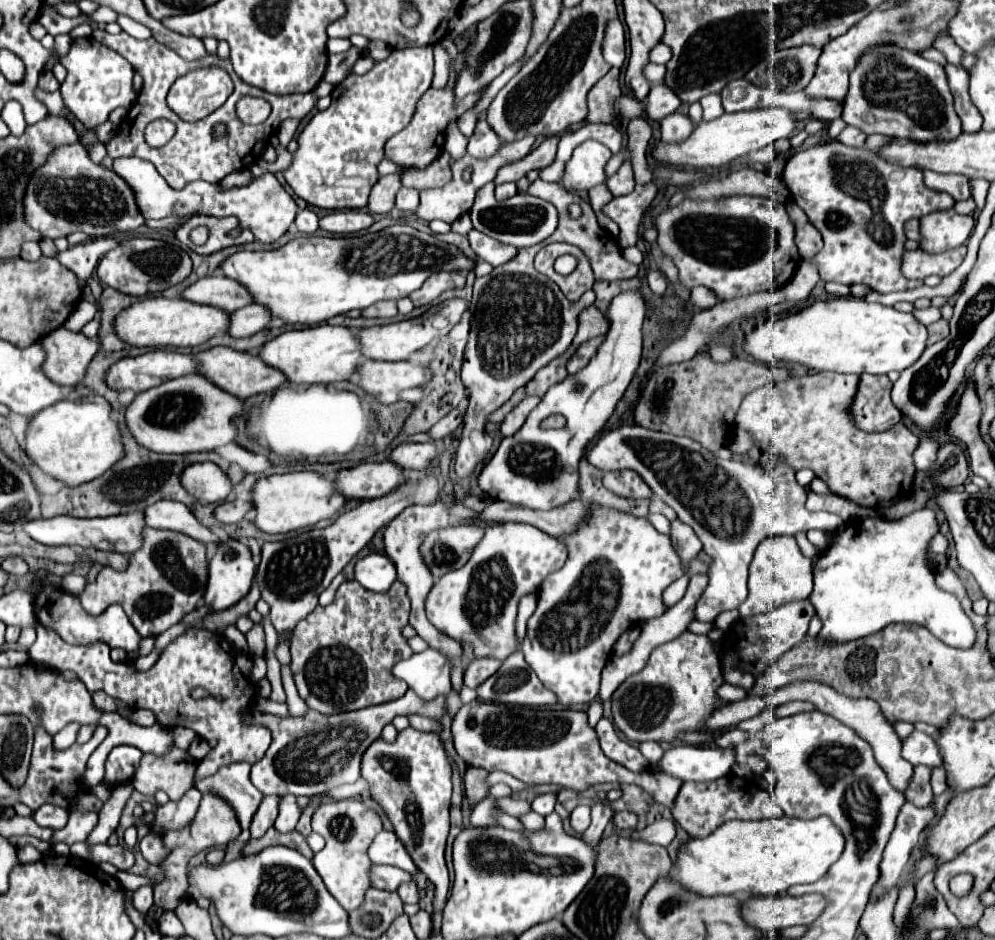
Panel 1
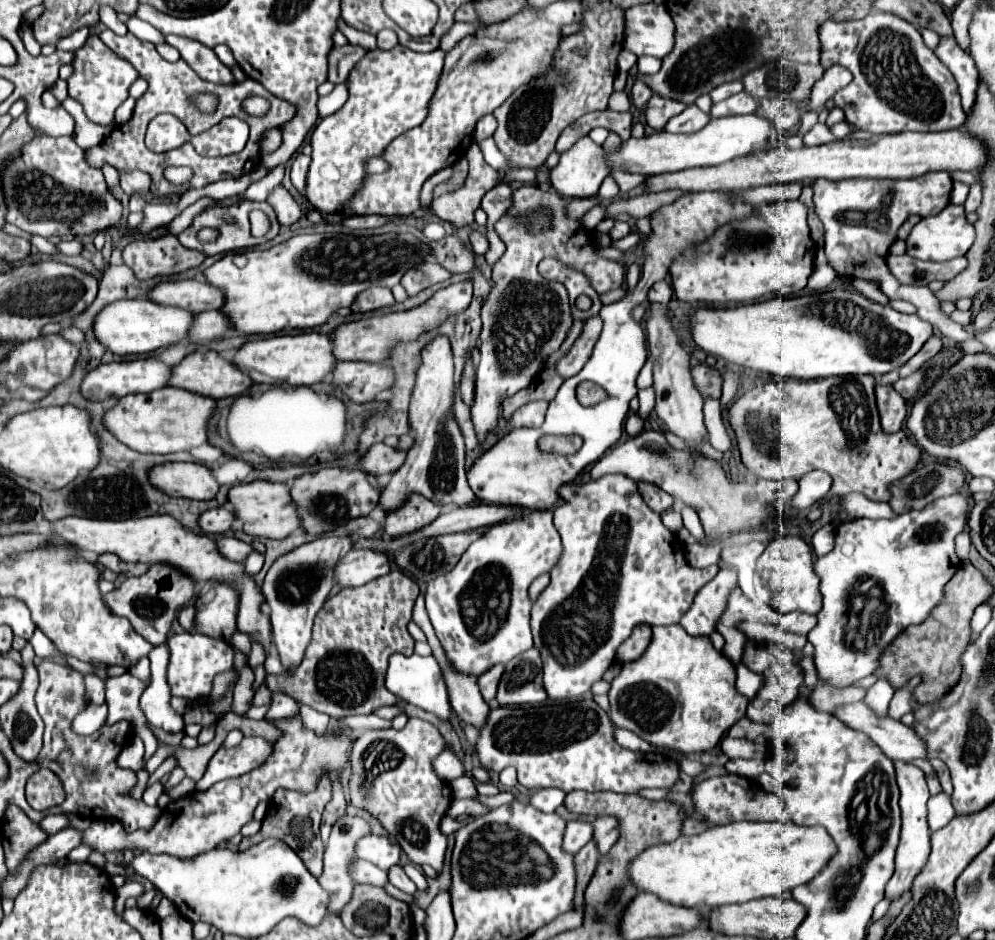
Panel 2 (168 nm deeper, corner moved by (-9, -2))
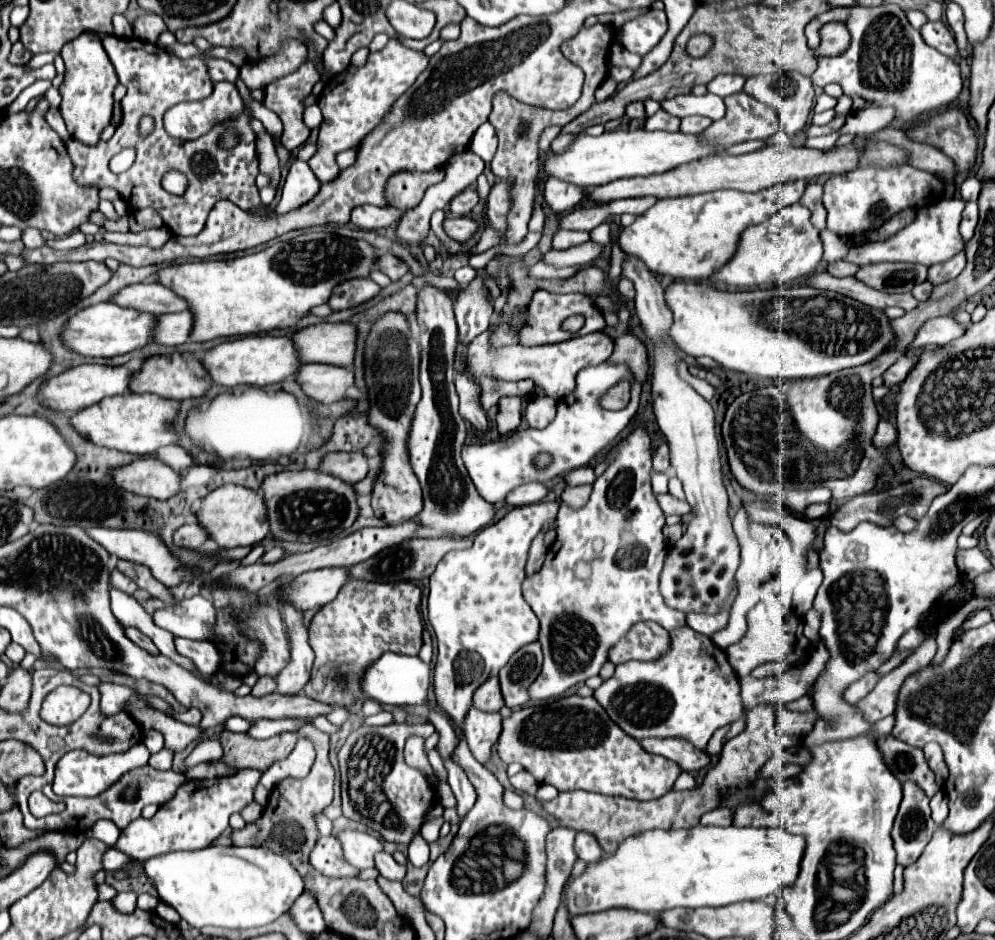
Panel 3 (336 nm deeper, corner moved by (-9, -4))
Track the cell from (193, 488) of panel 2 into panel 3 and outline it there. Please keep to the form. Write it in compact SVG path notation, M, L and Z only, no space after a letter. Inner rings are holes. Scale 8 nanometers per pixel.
M145 454L134 455L138 457L135 462L109 472L117 488L157 500L167 500L181 490L181 476L167 464L155 458L145 458Z

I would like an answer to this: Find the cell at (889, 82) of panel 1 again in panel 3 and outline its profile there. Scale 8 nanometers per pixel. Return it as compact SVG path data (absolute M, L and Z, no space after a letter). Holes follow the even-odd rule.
M879 4L879 6L835 6L819 16L815 16L805 26L805 36L809 48L819 46L817 28L829 20L845 20L853 42L849 50L835 58L817 58L817 70L811 76L811 82L819 88L825 84L841 84L843 92L851 96L853 110L863 110L869 106L895 106L897 120L911 124L921 114L931 114L947 106L957 104L961 92L959 64L949 56L927 46L919 30L915 30L905 12L897 4Z

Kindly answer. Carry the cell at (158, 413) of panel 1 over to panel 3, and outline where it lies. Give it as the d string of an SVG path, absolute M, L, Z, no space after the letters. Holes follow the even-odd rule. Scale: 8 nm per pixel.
M121 394L103 398L101 402L75 412L69 418L69 424L75 432L103 448L115 448L131 454L153 454L157 448L177 442L175 430L167 426L167 422L173 422L177 408L177 400L165 400L155 394Z

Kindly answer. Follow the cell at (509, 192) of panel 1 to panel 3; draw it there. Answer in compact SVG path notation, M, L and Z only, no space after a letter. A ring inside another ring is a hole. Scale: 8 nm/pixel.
M465 188L463 192L459 192L457 196L451 198L451 202L449 202L449 212L451 212L453 216L469 216L471 210L477 205L477 202L479 202L477 192L475 192L473 188Z

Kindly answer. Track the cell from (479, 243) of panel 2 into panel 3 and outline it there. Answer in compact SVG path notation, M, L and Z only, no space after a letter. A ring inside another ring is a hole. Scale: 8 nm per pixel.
M445 218L443 230L449 238L453 238L457 242L465 242L465 240L475 236L477 224L471 218Z

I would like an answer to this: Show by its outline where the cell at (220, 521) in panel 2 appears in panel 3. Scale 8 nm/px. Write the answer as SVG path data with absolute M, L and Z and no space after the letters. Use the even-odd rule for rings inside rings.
M189 520L187 524L183 524L175 534L173 534L173 542L179 548L187 548L187 550L197 550L207 542L207 536L203 532L203 528L197 524L197 520Z

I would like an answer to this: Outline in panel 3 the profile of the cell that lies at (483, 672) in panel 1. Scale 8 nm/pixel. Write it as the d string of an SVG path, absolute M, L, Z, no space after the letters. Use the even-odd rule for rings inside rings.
M489 678L473 694L473 706L485 712L499 712L503 708L503 696L499 690L499 678Z

